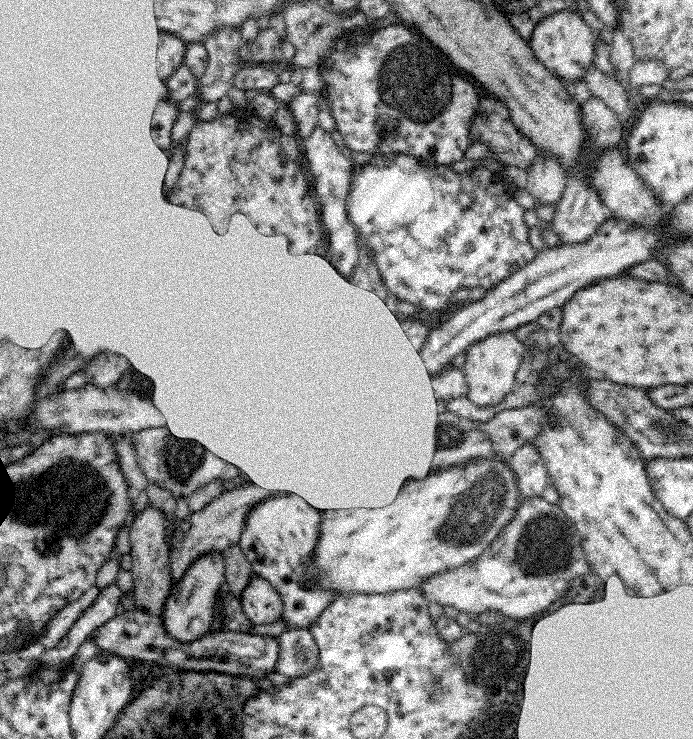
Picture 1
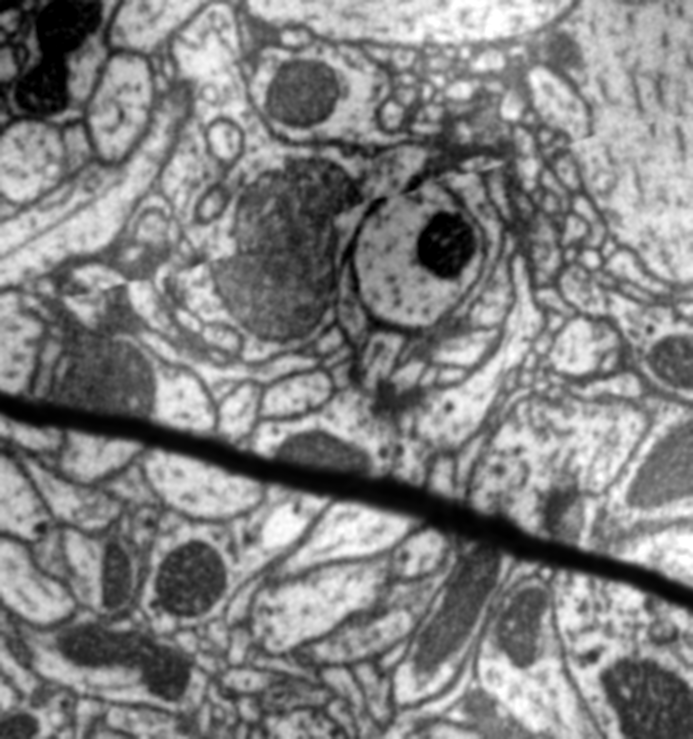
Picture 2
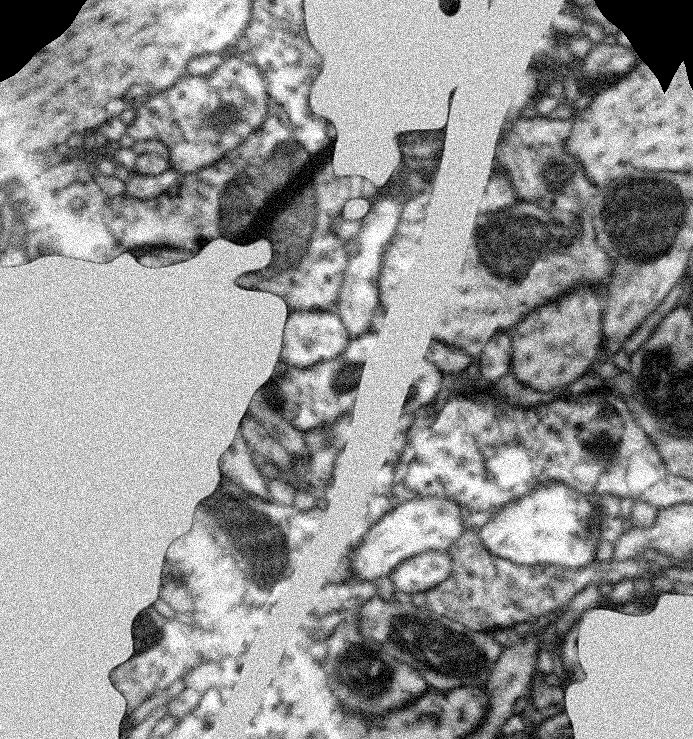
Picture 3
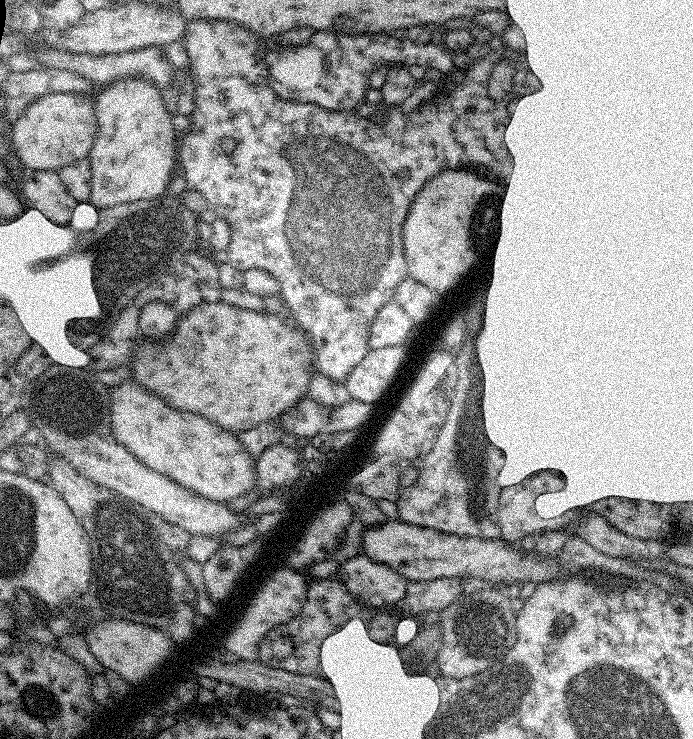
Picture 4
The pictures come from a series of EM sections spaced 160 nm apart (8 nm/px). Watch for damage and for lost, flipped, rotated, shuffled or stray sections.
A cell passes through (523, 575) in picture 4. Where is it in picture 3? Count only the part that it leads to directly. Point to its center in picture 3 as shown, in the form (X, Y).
(426, 523)

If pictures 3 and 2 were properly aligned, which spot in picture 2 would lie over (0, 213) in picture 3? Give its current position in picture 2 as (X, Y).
(538, 47)

